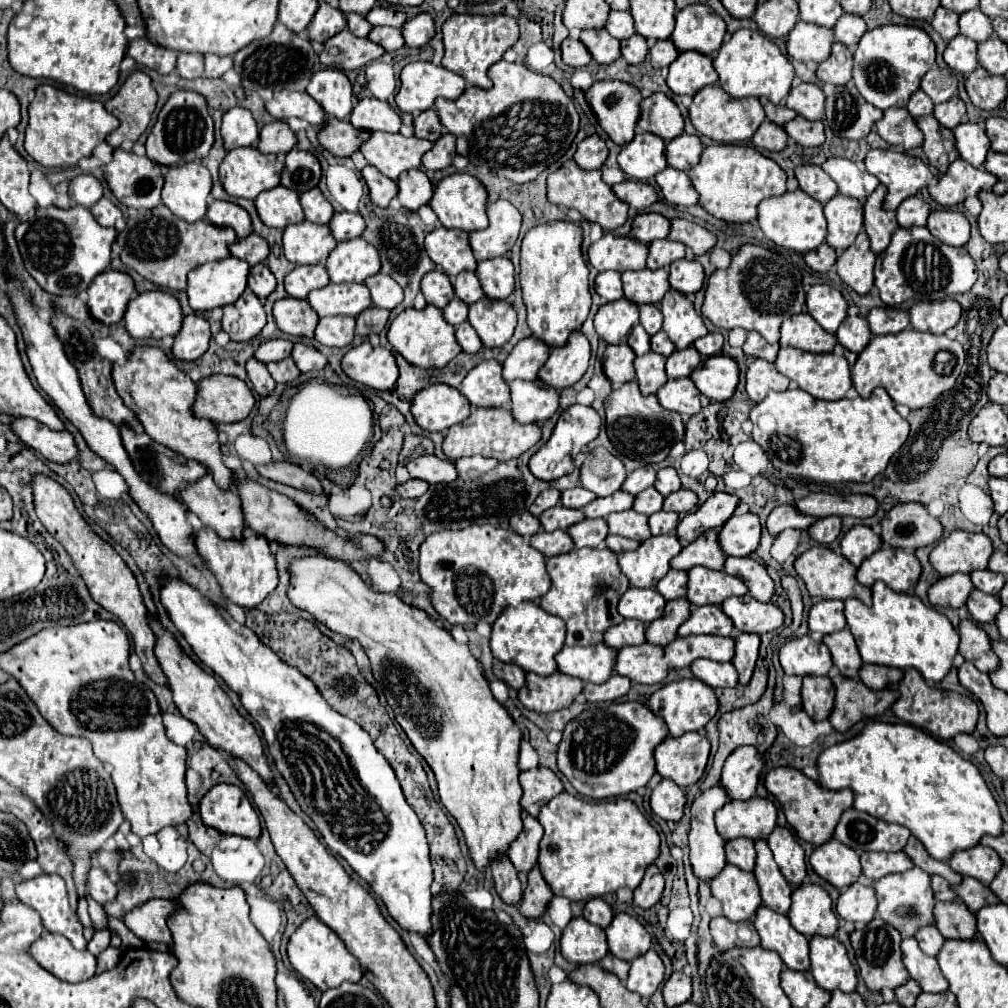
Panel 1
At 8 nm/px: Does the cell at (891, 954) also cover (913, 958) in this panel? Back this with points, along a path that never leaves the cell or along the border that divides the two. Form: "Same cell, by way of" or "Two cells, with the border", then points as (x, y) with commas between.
Two cells, with the border (904, 938), (903, 942), (901, 943), (902, 958), (904, 964), (906, 965), (906, 968), (908, 969), (908, 972), (910, 973), (910, 979)

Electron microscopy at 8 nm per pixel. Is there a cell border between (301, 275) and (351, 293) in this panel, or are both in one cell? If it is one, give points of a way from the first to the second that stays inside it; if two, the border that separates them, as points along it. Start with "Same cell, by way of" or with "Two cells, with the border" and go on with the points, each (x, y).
Two cells, with the border (307, 299), (308, 294), (310, 294), (312, 290), (324, 288), (324, 286), (327, 286), (331, 281)

